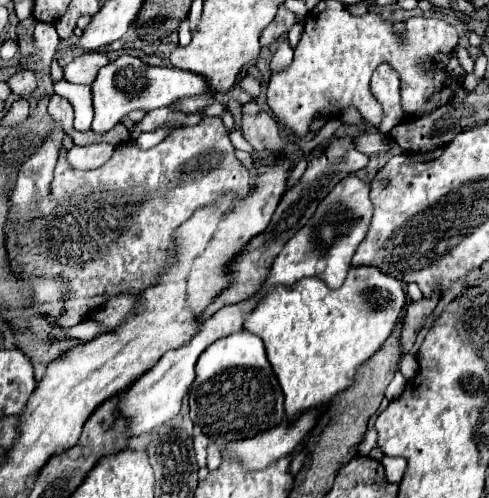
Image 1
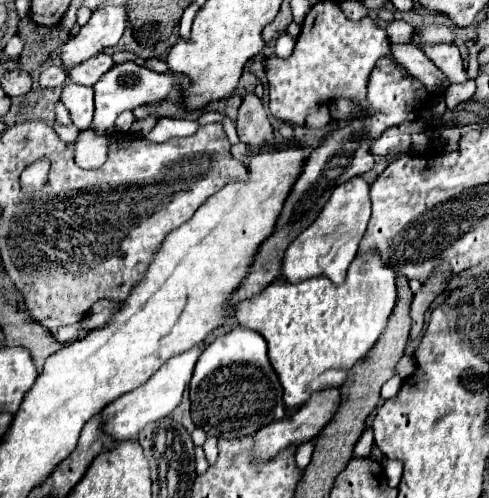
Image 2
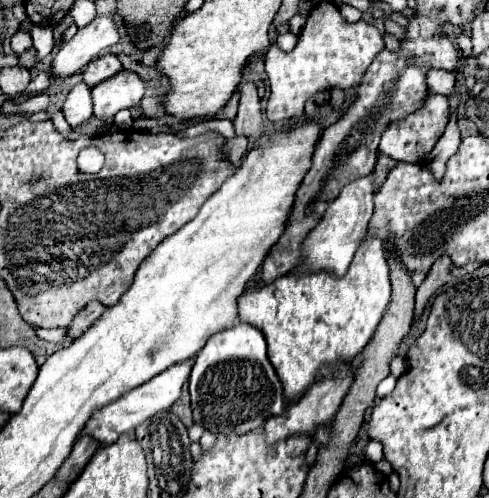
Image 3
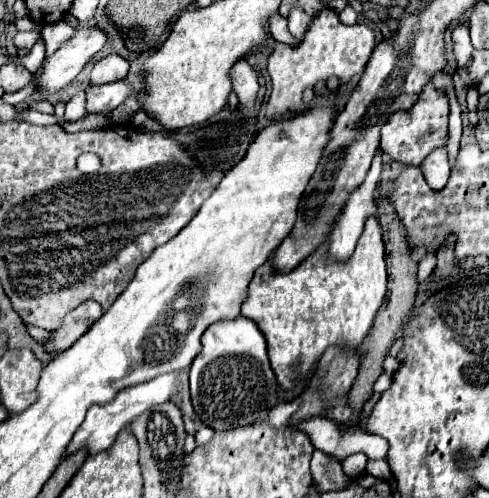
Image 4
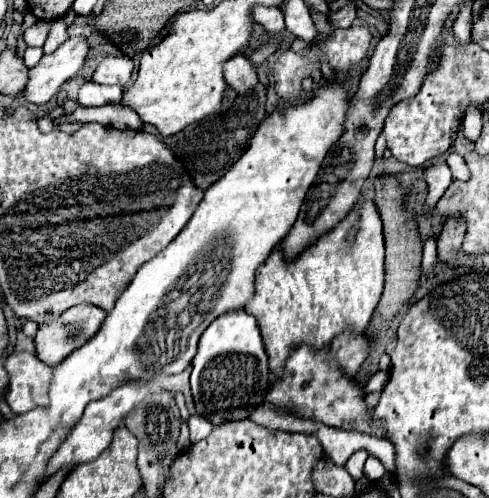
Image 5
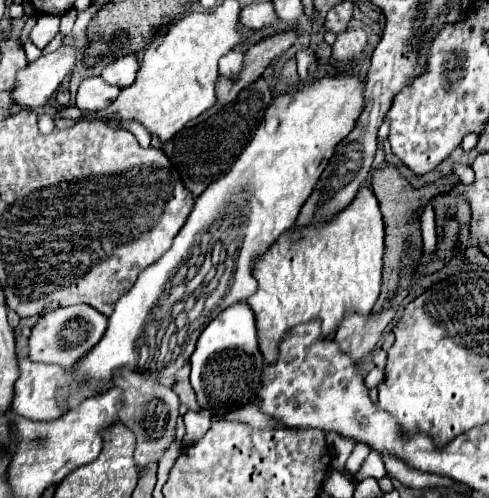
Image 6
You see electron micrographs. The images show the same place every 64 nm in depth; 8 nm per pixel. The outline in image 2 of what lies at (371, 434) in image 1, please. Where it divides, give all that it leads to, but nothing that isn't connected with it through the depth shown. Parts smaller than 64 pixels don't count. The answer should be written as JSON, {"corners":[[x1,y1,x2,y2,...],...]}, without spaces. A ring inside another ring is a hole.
{"corners":[[366,428,366,430,364,430,364,434,360,436,360,440,356,442,354,456,356,456,356,458,368,458,368,456,370,456,370,450,372,450,372,444,374,444,372,428]]}

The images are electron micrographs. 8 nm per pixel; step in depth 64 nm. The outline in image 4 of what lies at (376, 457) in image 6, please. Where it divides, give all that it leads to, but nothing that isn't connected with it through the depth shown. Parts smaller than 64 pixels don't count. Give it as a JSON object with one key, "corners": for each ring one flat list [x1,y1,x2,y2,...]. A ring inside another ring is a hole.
{"corners":[[368,460,366,472,370,472,370,476,382,478,382,480,390,480,392,478,392,472,390,472,390,466,388,466,386,460]]}

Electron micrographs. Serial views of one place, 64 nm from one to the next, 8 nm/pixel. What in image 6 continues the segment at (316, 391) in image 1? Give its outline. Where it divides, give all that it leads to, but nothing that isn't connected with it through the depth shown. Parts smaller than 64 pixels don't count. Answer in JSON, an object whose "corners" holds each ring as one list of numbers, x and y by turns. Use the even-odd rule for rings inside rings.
{"corners":[[360,188,360,192,354,196,352,204,348,204,348,208,344,208,344,212,338,212,336,216,332,216,332,220,322,220,322,222,312,222,312,224,306,224,306,226,294,226,292,230,284,232,284,236,280,236,264,254,260,254,260,258,256,258,252,262,252,276,258,280,258,290,256,294,252,294,246,302,250,304,250,308,254,310,256,314,256,332,258,332,258,348,264,356,264,360,268,364,272,364,278,356,278,344,284,336,284,332,288,332,288,328,294,328,296,324,302,324,302,322,308,322,308,320,314,320,314,318,320,318,322,320,322,334,324,336,330,336,342,316,346,312,358,312,358,314,370,314,376,300,378,300,378,294,380,294,380,280,382,280,382,256,384,256,384,224,382,224,382,212,380,212,380,206,378,206,378,200,374,196,374,192,370,188]]}

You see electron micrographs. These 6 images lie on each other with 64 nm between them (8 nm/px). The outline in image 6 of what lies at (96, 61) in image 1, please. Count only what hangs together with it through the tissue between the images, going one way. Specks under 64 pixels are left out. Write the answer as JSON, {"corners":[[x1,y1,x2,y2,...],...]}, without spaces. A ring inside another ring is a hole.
{"corners":[[128,54,128,56,122,56,122,58,110,62,100,76,108,84,114,84,118,88,126,88,134,82,136,72,138,72,138,58,136,58,136,54]]}

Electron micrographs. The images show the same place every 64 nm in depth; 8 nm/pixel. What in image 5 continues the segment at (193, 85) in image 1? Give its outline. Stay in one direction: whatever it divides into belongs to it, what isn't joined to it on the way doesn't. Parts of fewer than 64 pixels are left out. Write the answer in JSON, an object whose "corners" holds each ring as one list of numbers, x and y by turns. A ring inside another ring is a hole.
{"corners":[[96,82,82,84,78,92,78,104,84,108,100,108,106,104,116,104,122,98,120,86,104,86]]}

